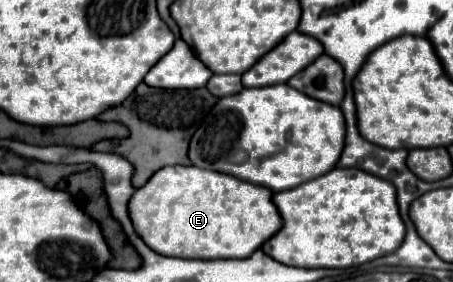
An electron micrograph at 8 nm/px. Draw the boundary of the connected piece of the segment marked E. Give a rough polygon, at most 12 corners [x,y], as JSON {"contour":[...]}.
{"contour":[[165,166],[129,218],[163,256],[247,258],[281,228],[263,186]]}

